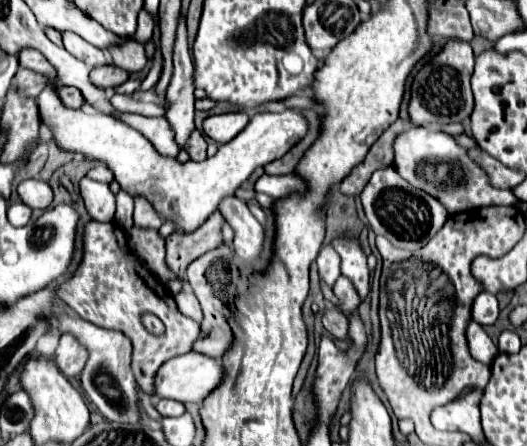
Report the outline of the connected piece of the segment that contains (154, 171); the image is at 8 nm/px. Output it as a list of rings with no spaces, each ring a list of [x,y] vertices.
[[[33,48],[19,52],[19,66],[49,78],[49,84],[37,96],[37,106],[41,124],[51,130],[55,144],[65,152],[81,152],[85,158],[101,160],[129,196],[147,198],[155,212],[163,220],[173,222],[175,230],[183,234],[195,232],[195,228],[199,228],[217,210],[221,198],[231,196],[257,166],[265,166],[275,158],[281,158],[307,132],[307,122],[299,110],[283,110],[279,114],[257,112],[243,132],[223,144],[213,158],[205,158],[201,162],[179,162],[177,158],[161,156],[149,140],[143,140],[143,134],[135,132],[135,128],[127,128],[127,124],[119,124],[119,120],[67,108],[55,92],[57,72],[41,52],[35,52]]]

